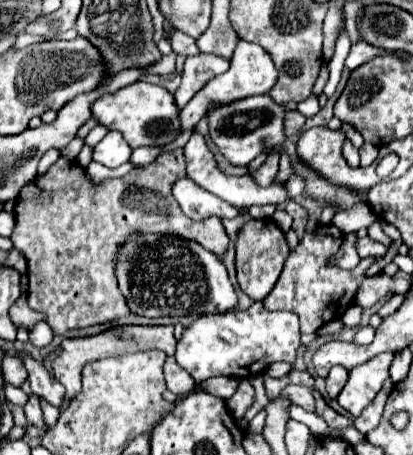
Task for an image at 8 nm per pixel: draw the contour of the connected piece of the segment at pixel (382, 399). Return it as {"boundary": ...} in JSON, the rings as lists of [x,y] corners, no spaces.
{"boundary":[[[388,378],[386,384],[382,386],[382,390],[378,392],[378,396],[374,398],[374,402],[354,420],[354,428],[356,428],[360,434],[366,436],[370,430],[374,430],[374,428],[378,426],[378,422],[380,422],[380,418],[382,418],[384,404],[386,404],[386,398],[388,398],[388,394],[392,392],[392,388],[394,388],[394,382],[392,382],[392,378]]]}

